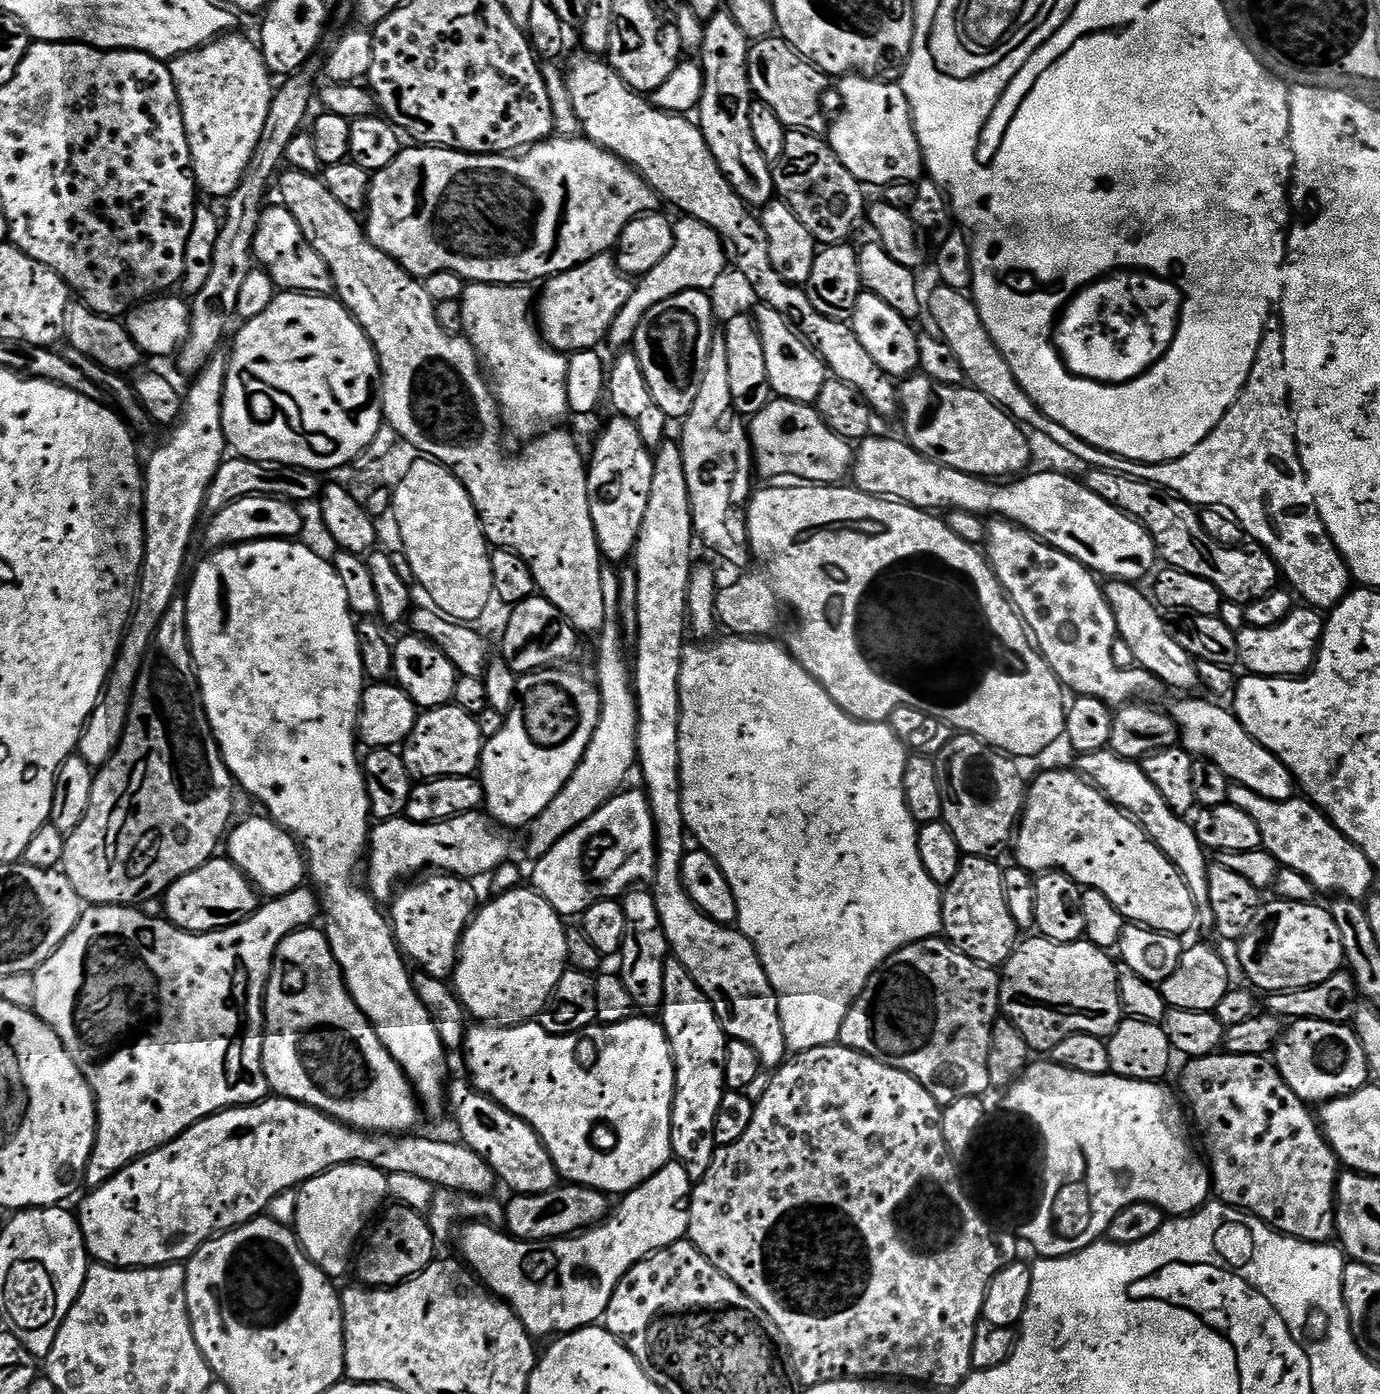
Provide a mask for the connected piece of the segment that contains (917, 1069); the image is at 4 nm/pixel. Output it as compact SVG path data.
M933 938L931 940L919 940L913 944L908 944L902 950L893 954L886 963L881 966L872 977L866 982L862 994L856 999L851 1008L848 1009L846 1018L842 1022L839 1043L845 1048L866 1054L870 1058L882 1061L886 1066L894 1066L906 1074L910 1074L930 1094L940 1105L946 1105L950 1102L958 1102L958 1098L970 1098L971 1096L983 1097L984 1091L992 1088L990 1082L990 1070L988 1069L988 1059L990 1058L990 1038L996 1025L1000 1010L1000 978L1001 973L997 969L989 968L986 964L979 964L974 958L962 954L947 939Z

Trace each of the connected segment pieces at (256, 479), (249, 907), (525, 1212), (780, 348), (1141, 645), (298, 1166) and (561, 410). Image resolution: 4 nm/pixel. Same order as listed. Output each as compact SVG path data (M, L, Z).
M226 458L218 466L218 474L214 474L206 490L203 515L214 517L230 502L247 496L273 496L304 506L307 500L315 501L321 491L321 477L305 468L287 468L285 464L259 464L256 460Z
M213 858L198 870L178 878L178 882L170 885L162 897L162 903L164 903L163 915L174 927L187 932L214 932L217 928L229 928L231 924L237 924L247 916L252 916L260 907L262 900L248 878L242 874L242 870L238 870L238 866L234 866L227 858Z
M565 1183L563 1186L552 1188L549 1192L526 1194L525 1196L516 1194L511 1199L512 1201L507 1201L504 1209L506 1231L509 1236L514 1236L518 1240L527 1240L529 1242L554 1240L561 1236L575 1236L577 1232L582 1232L584 1229L592 1228L600 1223L610 1212L610 1204L608 1208L609 1197L605 1193L594 1190L593 1188L587 1188L581 1184Z
M760 304L757 309L754 319L762 338L762 348L766 350L766 374L770 374L773 393L781 400L815 405L818 394L822 394L822 386L830 378L824 361L788 319L778 314L778 310L768 304Z
M1109 579L1103 585L1104 597L1108 605L1112 607L1112 613L1116 619L1116 634L1119 639L1130 646L1137 665L1145 668L1149 676L1157 676L1161 685L1177 688L1180 694L1188 694L1191 688L1199 689L1200 669L1197 661L1193 660L1174 638L1170 638L1168 621L1162 615L1161 609L1150 599L1146 593L1131 580Z
M265 1098L258 1104L245 1104L235 1108L225 1108L222 1112L216 1112L212 1116L207 1116L204 1120L198 1121L194 1126L190 1126L181 1136L174 1138L166 1146L130 1162L118 1174L114 1174L104 1184L91 1189L88 1197L80 1204L78 1219L80 1229L84 1235L84 1245L88 1251L89 1257L95 1263L108 1264L111 1268L161 1268L164 1264L178 1264L187 1262L190 1257L198 1251L205 1242L211 1240L213 1236L220 1235L221 1232L230 1232L234 1228L240 1228L248 1224L251 1220L257 1219L261 1214L267 1213L268 1204L278 1194L290 1192L299 1189L301 1184L305 1184L310 1178L330 1170L334 1166L343 1164L369 1164L380 1169L385 1174L391 1174L393 1177L401 1176L407 1178L422 1178L430 1182L433 1189L439 1190L448 1188L452 1192L465 1192L471 1196L492 1196L495 1188L498 1188L498 1181L494 1170L487 1164L476 1151L469 1148L463 1142L451 1144L448 1140L431 1140L428 1136L416 1136L417 1134L393 1134L391 1132L361 1132L359 1128L349 1128L341 1120L336 1120L333 1116L327 1116L326 1113L312 1108L308 1104L300 1104L297 1100L286 1100L283 1098Z
M471 282L465 283L464 292L460 295L459 301L462 306L462 322L464 323L463 335L470 343L476 347L476 355L482 361L483 367L490 373L490 383L494 389L496 403L499 411L502 413L502 420L505 425L509 424L518 435L521 436L521 441L528 442L533 438L549 431L559 422L563 416L569 415L568 399L566 398L566 370L568 369L568 356L562 352L556 352L550 345L544 341L541 336L537 321L534 319L534 292L528 286L519 284L474 284Z

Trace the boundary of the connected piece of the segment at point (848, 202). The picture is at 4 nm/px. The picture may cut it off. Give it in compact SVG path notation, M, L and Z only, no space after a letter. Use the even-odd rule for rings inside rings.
M789 130L786 134L786 150L782 150L782 158L775 161L772 170L772 180L776 184L779 199L789 204L798 214L802 226L810 230L817 245L842 244L849 239L848 235L856 228L856 223L862 220L866 212L864 202L865 185L856 180L855 176L846 170L846 166L835 156L827 139L811 132Z

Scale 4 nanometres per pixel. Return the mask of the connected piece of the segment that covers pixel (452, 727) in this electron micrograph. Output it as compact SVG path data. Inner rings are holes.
M455 703L443 704L440 708L429 708L417 715L414 730L402 745L404 765L417 781L447 776L471 776L479 769L485 743L475 716L457 708Z

